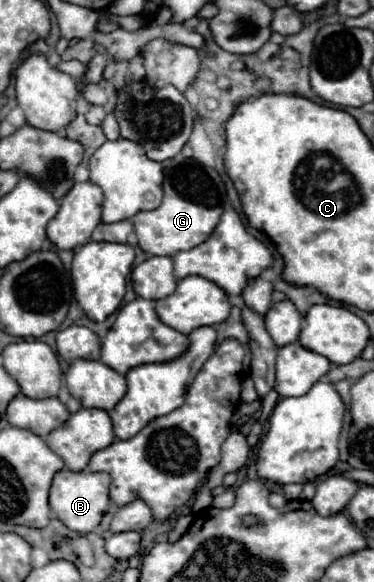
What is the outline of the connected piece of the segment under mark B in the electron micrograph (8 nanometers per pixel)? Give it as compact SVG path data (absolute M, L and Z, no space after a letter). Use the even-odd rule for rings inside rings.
M62 469L56 473L50 487L50 507L68 529L82 535L90 533L100 525L102 515L108 511L108 505L110 505L108 487L110 487L108 473L92 473L92 471L74 473L70 469Z

